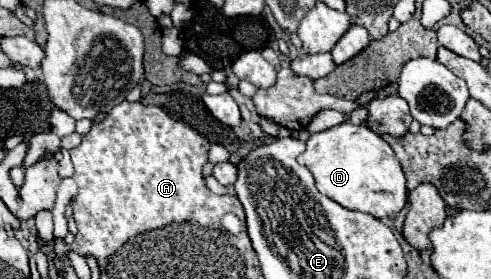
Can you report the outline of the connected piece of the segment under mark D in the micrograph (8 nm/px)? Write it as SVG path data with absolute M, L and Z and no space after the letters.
M347 120L335 128L311 134L305 152L299 154L299 164L305 164L311 170L321 194L347 210L359 210L375 218L389 218L405 206L405 174L395 152L381 136L363 124L355 126Z

